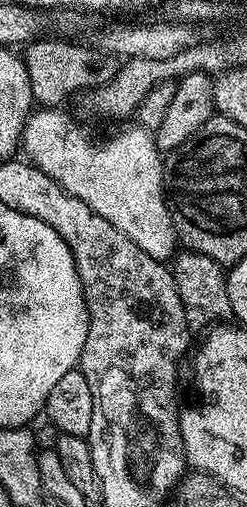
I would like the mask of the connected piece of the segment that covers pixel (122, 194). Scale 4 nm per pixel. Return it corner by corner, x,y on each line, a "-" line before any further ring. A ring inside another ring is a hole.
42,106
27,120
20,148
23,153
27,152
25,155
29,163
35,164
44,174
48,174
48,178
55,180
61,188
82,202
88,202
88,206
96,210
100,218
112,222
120,234
132,238
132,242
136,242
136,246
140,246
148,258
169,261
175,255
174,244
179,243
179,238
166,204
166,190
162,182
164,156
158,151
157,139
143,127
133,126
94,144
93,138
68,113
62,111
66,110
58,106

